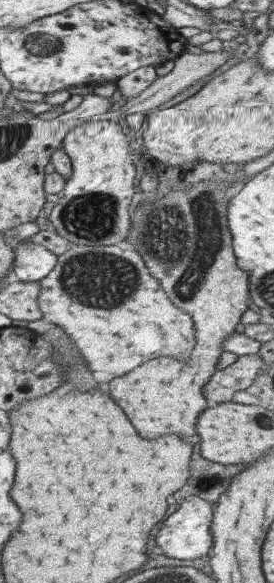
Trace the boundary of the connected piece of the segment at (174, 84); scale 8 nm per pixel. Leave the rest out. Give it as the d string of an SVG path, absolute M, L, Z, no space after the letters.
M223 49L216 53L200 53L192 55L185 52L173 61L170 72L158 76L150 85L143 89L130 103L124 104L124 113L153 111L158 105L172 99L182 90L192 85L197 79L214 71L232 56L231 49Z

